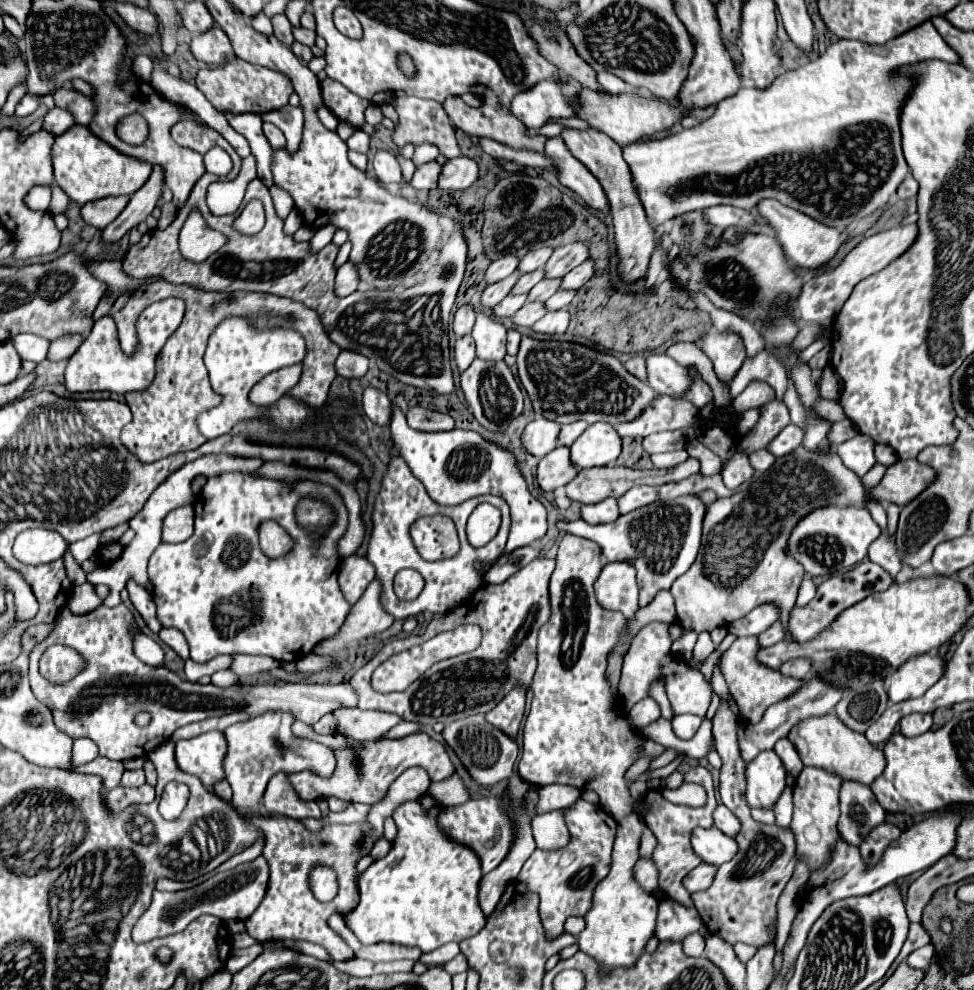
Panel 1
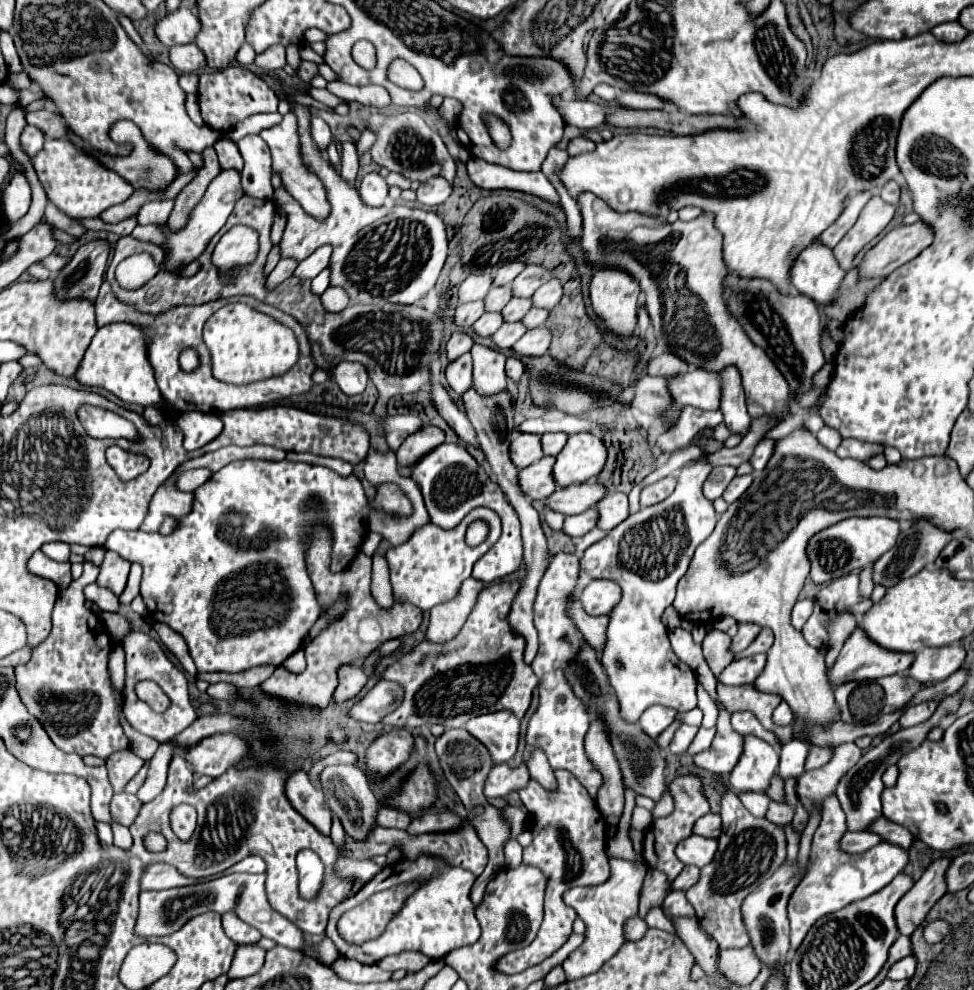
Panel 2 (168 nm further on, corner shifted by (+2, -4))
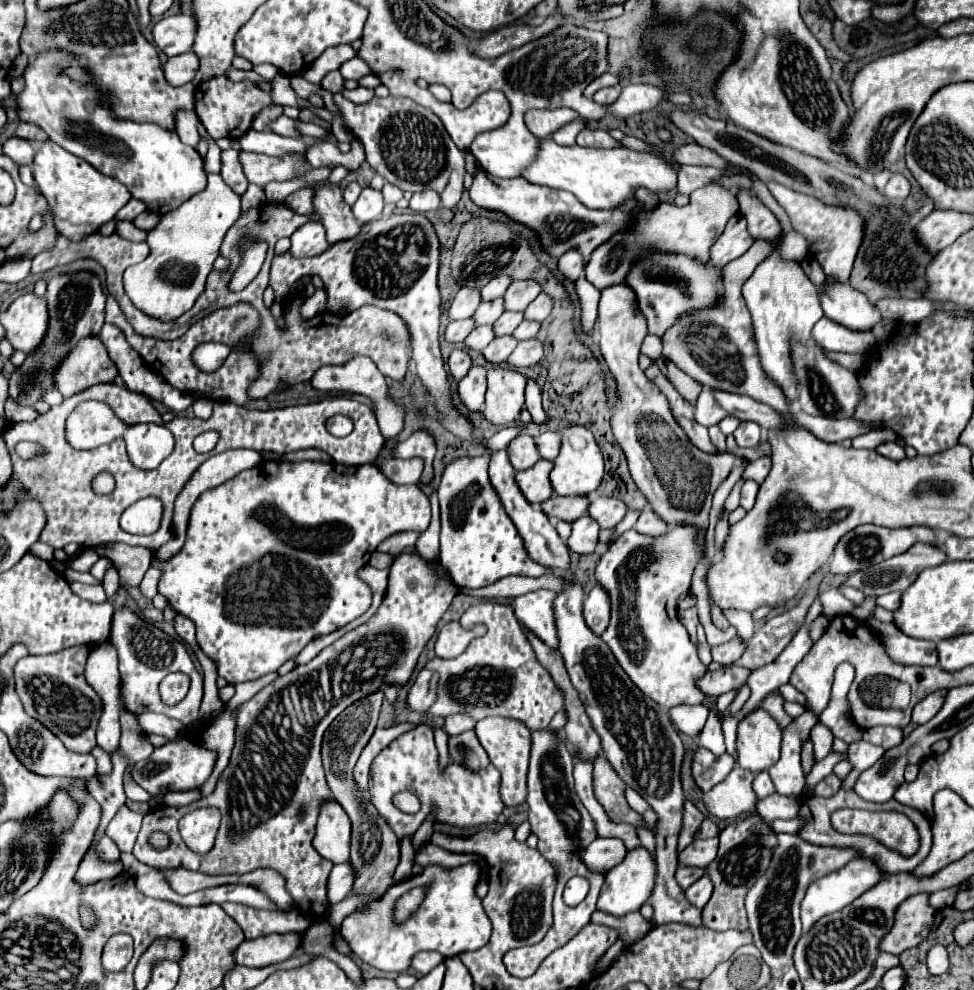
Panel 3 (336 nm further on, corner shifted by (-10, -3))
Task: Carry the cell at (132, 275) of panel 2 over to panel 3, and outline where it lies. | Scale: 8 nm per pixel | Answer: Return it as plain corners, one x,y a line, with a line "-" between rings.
208,173
208,187
182,203
178,209
162,215
162,221
148,233
150,255
124,271
124,291
142,313
162,319
164,323
178,319
202,295
214,259
220,253
226,231
240,215
240,195
236,195
220,175

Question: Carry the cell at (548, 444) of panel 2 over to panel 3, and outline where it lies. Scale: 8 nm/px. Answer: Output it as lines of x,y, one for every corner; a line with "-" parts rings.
546,431
546,433
540,433
536,439
536,447
538,447
538,453
542,459
548,459
548,461
554,461
558,451
560,451
560,435
556,431

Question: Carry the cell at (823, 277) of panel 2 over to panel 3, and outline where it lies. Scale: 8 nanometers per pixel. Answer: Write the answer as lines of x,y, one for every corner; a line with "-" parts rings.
828,279
822,287
822,309
828,319
850,329
850,331
870,331
880,319
880,311
856,291
850,283
838,283

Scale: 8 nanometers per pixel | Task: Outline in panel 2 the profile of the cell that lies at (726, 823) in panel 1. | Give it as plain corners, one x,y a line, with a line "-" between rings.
710,812
710,814
706,814
706,816
702,816
696,824
694,824
694,832
696,834
700,834
700,836
708,836
708,838
716,838
718,834
720,834
720,824
722,820
720,820
720,816
718,814
714,814
714,812

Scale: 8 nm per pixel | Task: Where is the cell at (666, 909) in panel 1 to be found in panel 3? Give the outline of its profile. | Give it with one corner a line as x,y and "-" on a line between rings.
702,875
690,889
686,889
686,899
698,909
702,909
708,903
710,895
712,895
712,881
708,875

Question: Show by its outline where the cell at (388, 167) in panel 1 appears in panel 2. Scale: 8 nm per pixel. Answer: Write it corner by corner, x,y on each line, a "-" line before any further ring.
370,172
364,176
360,184
360,196
368,206
382,206
388,198
388,184
386,178
378,172

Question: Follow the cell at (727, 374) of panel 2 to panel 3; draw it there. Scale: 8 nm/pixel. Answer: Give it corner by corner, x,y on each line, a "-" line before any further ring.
744,421
744,423
740,423
740,427
734,431
736,445
738,445
738,447
754,447
754,445
758,445
758,441
760,441
760,433
762,433
762,429
758,429
756,423

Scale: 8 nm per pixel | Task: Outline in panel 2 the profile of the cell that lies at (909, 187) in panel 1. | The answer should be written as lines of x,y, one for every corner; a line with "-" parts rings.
890,180
890,182
880,190
880,196
882,196
886,202
890,202
890,204
898,204
898,200
900,200
900,186
898,186
894,180

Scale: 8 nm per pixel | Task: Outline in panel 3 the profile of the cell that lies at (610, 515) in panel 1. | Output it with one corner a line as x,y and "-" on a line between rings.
588,515
576,519
572,523
572,535
568,537
568,549
578,555
590,555
598,545
598,523

